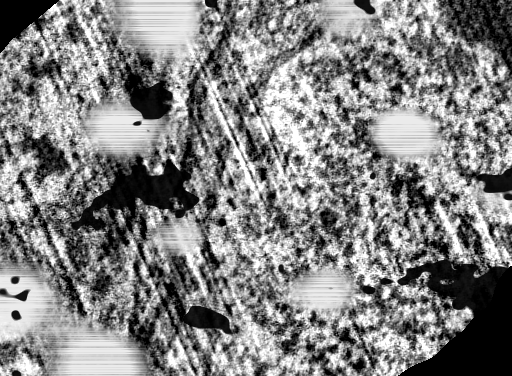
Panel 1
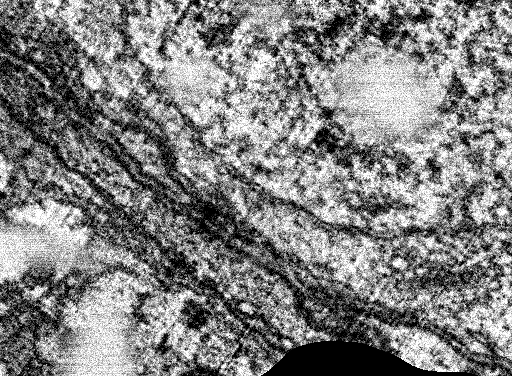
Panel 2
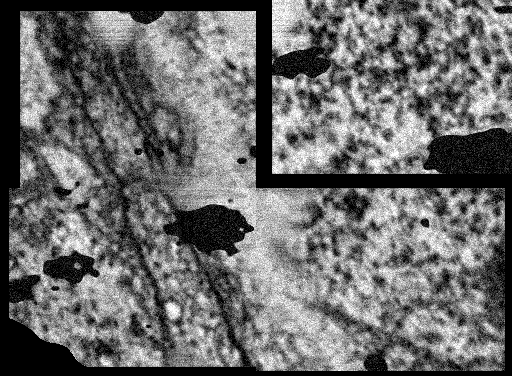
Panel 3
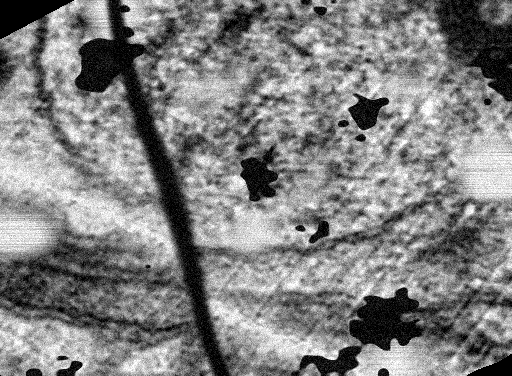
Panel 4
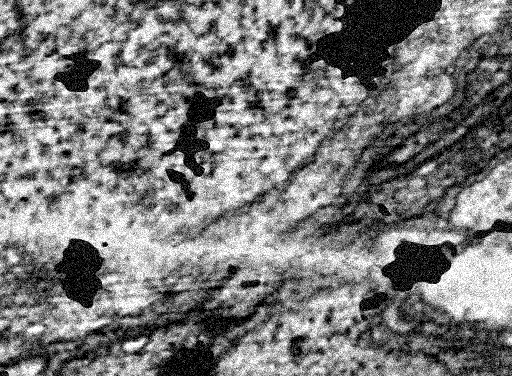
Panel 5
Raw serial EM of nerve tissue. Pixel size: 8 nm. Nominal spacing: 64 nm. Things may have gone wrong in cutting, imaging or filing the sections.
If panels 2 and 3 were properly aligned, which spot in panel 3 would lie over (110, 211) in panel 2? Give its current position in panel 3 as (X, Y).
(108, 177)

